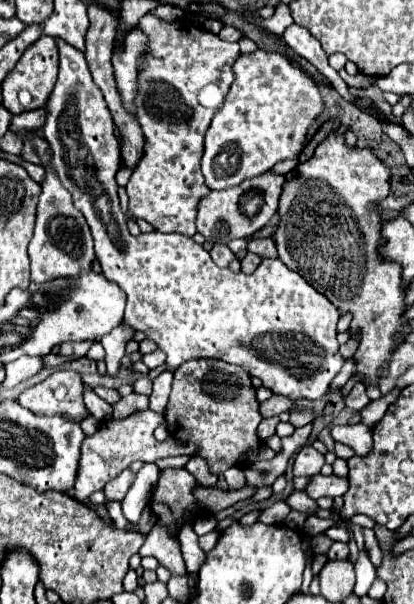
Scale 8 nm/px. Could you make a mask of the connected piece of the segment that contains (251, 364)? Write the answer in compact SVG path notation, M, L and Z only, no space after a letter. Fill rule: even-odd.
M63 39L55 41L59 47L59 79L47 101L49 113L43 135L51 145L53 167L61 183L71 191L75 207L85 215L91 227L95 255L103 267L103 275L117 283L127 295L125 325L143 331L147 339L155 341L157 347L167 353L165 365L171 369L189 359L221 359L241 365L249 375L259 377L273 393L287 395L293 401L301 397L319 399L345 363L337 343L337 321L341 315L337 307L279 259L263 259L253 275L231 273L227 267L217 267L201 245L181 233L151 231L133 237L127 231L127 219L117 197L115 173L119 171L119 143L115 139L113 117L109 115L101 89L91 79L83 51L63 43Z

